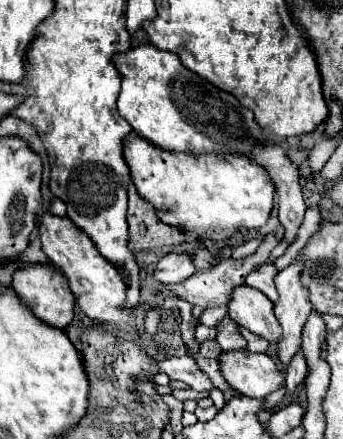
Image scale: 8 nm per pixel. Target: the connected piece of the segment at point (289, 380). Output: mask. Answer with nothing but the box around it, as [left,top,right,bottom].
[286,349,308,395]

